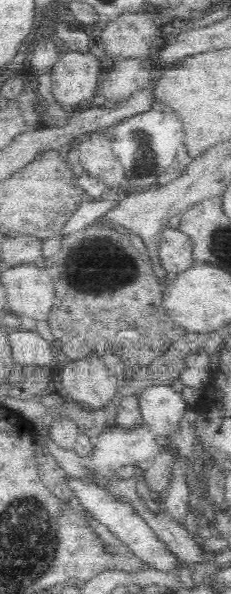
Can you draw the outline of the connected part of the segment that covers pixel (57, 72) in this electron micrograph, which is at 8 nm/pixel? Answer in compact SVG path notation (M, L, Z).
M69 49L61 54L51 71L53 99L62 107L90 104L99 84L101 63L91 54Z

